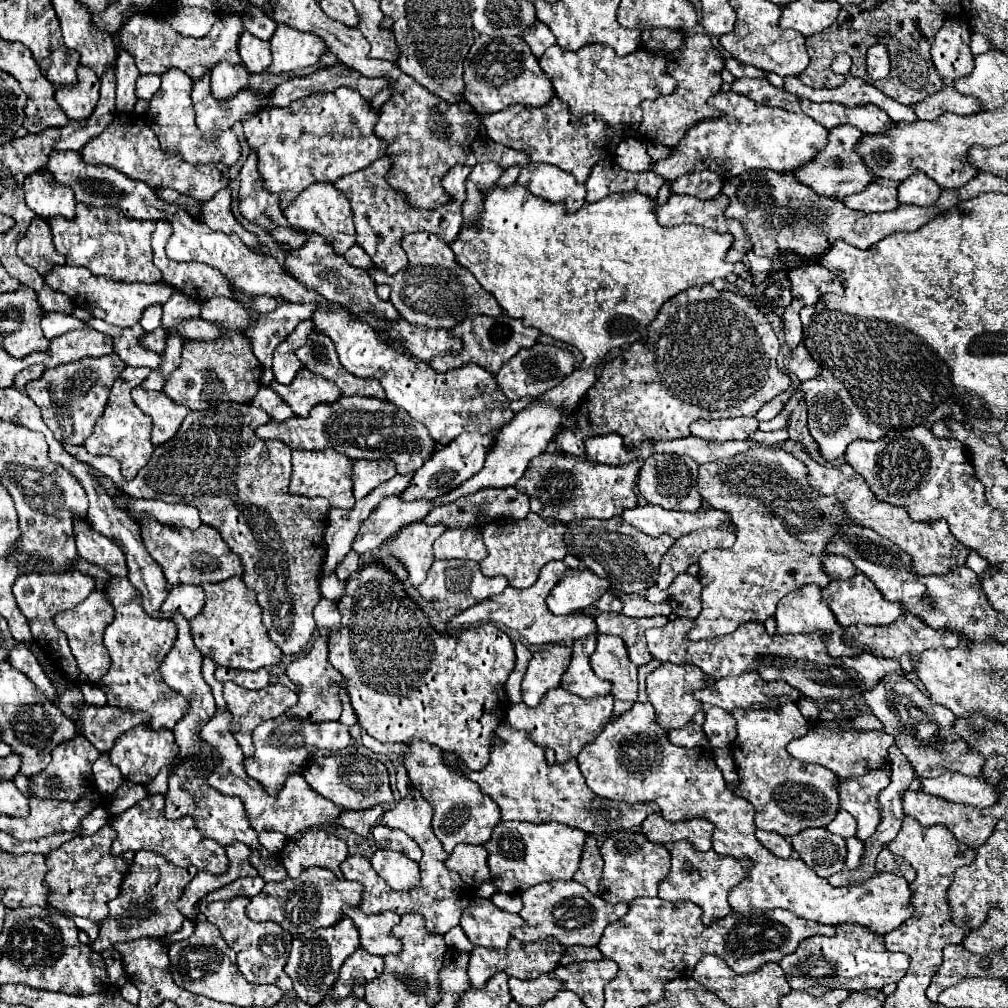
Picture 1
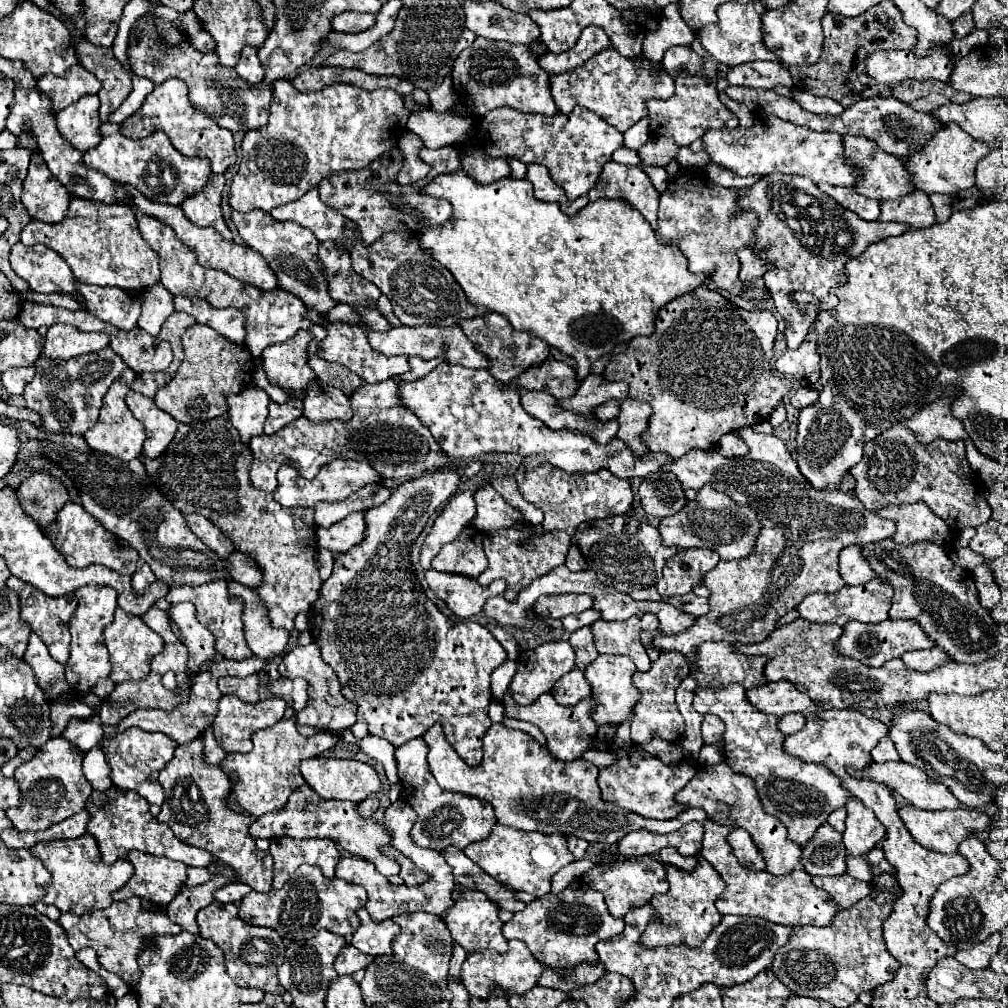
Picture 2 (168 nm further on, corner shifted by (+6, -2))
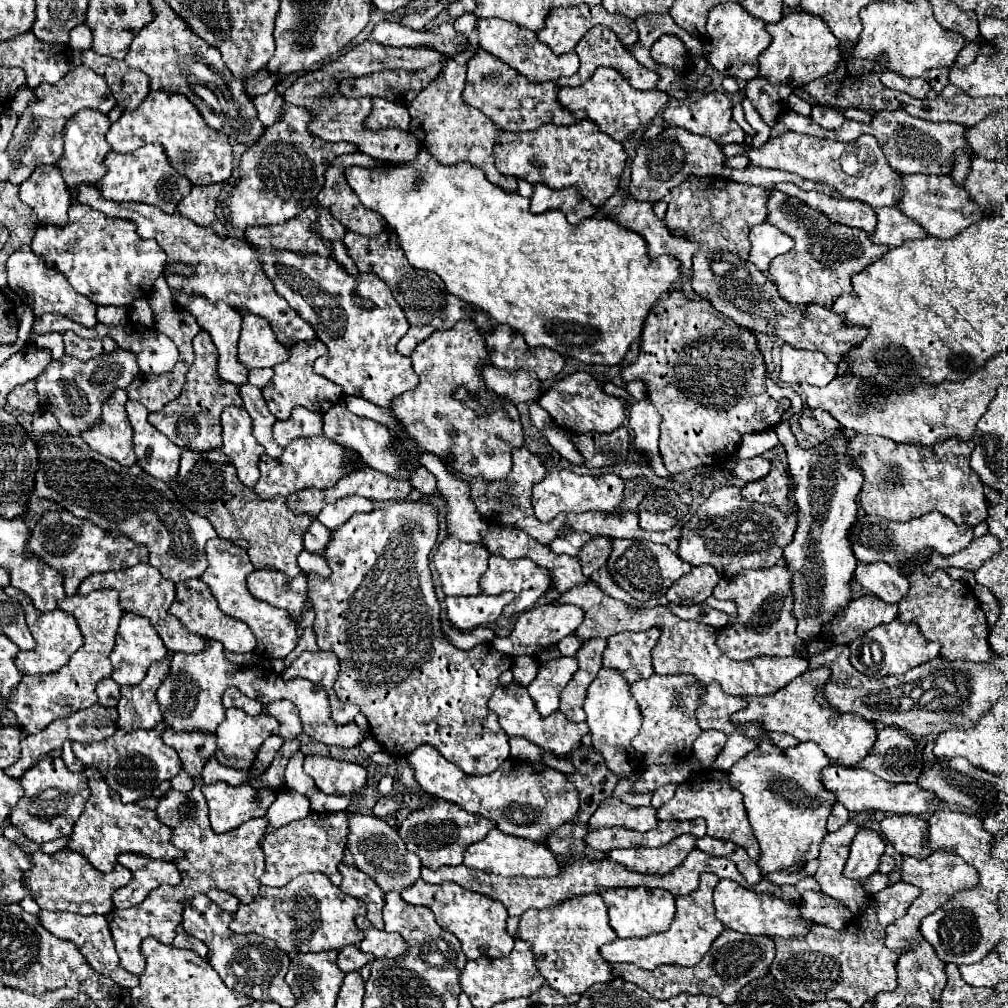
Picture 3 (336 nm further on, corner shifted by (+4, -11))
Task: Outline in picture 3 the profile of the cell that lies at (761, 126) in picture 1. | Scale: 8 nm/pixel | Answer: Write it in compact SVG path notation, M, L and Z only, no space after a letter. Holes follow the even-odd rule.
M785 132L781 136L769 138L759 148L747 146L743 156L749 158L749 166L777 168L799 174L805 180L833 188L843 198L855 198L867 202L873 208L895 206L901 196L901 174L889 168L875 136L869 134L859 136L857 142L835 142L797 132Z

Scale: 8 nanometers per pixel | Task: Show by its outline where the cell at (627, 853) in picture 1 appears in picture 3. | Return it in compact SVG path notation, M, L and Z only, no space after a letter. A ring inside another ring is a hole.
M615 888L613 892L599 892L601 898L605 900L607 908L609 908L609 924L611 928L617 932L619 938L643 938L655 932L665 932L675 916L675 896L671 892L665 890L657 890L657 888Z

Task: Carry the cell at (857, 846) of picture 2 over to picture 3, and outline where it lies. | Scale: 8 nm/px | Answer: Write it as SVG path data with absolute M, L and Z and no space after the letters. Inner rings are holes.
M859 828L857 836L851 842L849 858L843 874L853 880L863 880L877 872L879 858L885 854L885 840L879 832L871 828Z

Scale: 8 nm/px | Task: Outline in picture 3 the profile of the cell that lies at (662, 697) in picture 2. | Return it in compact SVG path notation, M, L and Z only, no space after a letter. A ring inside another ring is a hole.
M653 674L647 680L637 680L631 684L631 694L643 714L643 726L639 734L631 740L631 746L635 748L635 756L641 766L679 764L691 756L691 746L701 734L695 718L695 708L699 704L701 692L703 690L699 688L697 680L685 674Z

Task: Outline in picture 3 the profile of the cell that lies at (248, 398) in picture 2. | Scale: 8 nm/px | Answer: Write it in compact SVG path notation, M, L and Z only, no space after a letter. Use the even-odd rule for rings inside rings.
M229 406L221 414L223 426L223 452L237 468L237 476L245 486L255 486L259 478L259 454L265 452L253 438L253 422L245 408Z

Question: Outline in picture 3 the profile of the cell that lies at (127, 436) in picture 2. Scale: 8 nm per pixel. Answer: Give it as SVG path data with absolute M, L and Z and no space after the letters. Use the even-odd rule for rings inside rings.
M117 388L105 402L103 402L103 416L101 420L81 438L99 454L117 460L123 466L137 464L137 456L133 456L133 430L129 428L125 402L127 392Z

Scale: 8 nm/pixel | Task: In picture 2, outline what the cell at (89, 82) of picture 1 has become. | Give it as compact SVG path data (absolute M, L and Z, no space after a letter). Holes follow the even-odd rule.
M85 95L79 103L65 107L57 119L57 131L67 139L75 149L85 153L101 141L101 119L99 119L99 97Z

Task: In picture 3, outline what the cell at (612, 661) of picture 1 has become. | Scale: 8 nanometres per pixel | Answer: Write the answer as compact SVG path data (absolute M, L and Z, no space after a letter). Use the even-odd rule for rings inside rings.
M601 668L601 672L595 676L593 684L589 684L589 692L583 704L583 710L587 714L587 724L591 730L591 742L597 752L605 758L605 764L609 770L613 770L617 776L629 776L635 768L635 756L631 748L631 738L637 736L643 716L639 712L637 702L633 700L629 692L629 682L621 676L621 672L613 672L613 668Z

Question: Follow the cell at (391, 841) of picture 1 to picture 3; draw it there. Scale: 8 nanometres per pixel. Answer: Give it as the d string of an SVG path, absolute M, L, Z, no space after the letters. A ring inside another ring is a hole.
M417 880L413 888L405 888L405 892L401 892L401 898L409 904L421 904L431 908L435 912L437 924L459 938L461 948L469 960L475 960L481 956L489 956L489 958L507 956L515 944L515 938L509 936L505 930L505 922L507 922L505 906L501 902L489 900L487 896L465 890L455 882L433 886L425 880Z

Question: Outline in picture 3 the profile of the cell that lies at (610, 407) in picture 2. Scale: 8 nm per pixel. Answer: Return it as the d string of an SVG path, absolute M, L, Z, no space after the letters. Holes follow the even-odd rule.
M573 372L561 380L555 380L549 390L545 390L539 398L539 404L553 416L557 426L565 428L567 432L613 432L623 424L625 406L627 402L617 396L609 396L603 392L601 382L597 382L587 372Z

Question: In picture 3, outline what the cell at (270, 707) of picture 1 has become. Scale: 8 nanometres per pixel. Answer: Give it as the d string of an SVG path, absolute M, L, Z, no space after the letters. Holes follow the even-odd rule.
M229 708L225 720L217 726L217 750L219 764L235 770L245 770L253 764L253 756L269 734L277 730L277 720L269 714L249 716L243 710Z

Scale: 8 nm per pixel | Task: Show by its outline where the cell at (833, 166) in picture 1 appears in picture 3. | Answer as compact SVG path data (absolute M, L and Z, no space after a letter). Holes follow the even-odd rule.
M903 176L901 190L897 208L905 212L905 216L917 220L935 238L951 238L983 218L981 208L969 198L965 188L953 184L949 176Z

